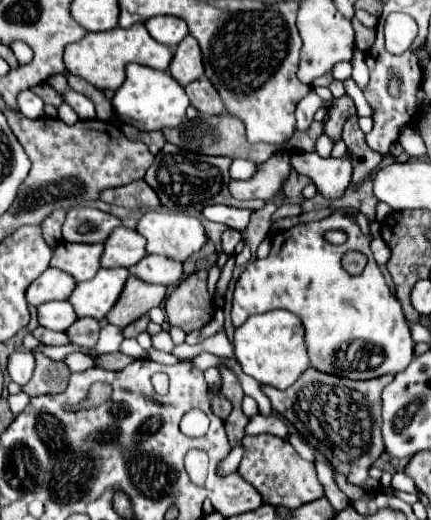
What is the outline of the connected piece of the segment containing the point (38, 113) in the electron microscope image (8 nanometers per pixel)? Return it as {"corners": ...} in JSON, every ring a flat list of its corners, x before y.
{"corners":[[30,90,20,92,16,102,18,102,18,110,24,116,28,116,28,118,42,118,44,116,44,102,36,94,32,94]]}

